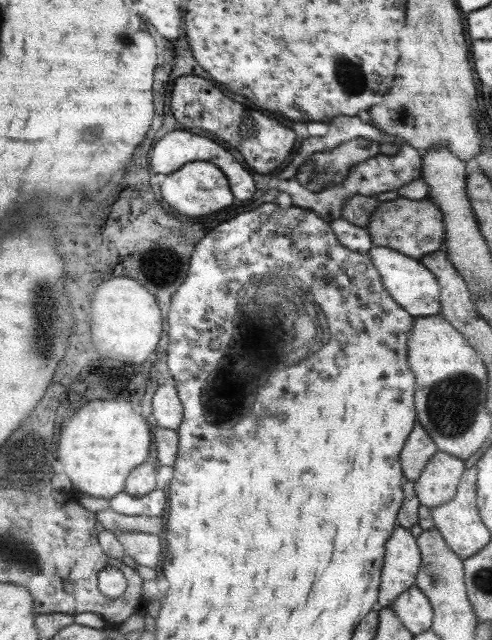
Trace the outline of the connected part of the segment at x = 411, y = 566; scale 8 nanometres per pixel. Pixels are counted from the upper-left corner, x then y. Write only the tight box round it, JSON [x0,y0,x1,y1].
[379,528,421,609]

